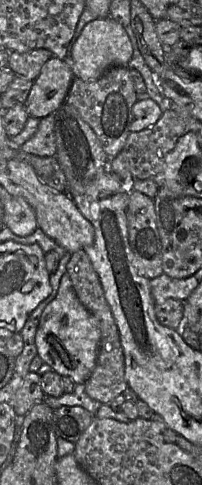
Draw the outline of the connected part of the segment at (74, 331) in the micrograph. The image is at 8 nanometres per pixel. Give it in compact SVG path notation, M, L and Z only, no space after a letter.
M65 273L55 298L45 307L40 317L35 336L38 356L60 376L70 377L75 384L85 384L96 366L100 339L95 317L80 302L69 275Z

